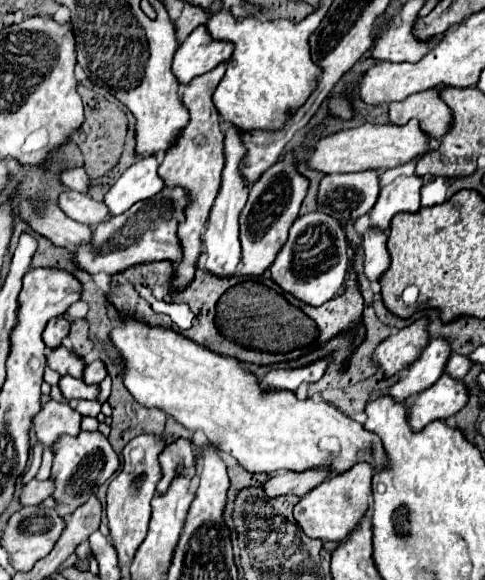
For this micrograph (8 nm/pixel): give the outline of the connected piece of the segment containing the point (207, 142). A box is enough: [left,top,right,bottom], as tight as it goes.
[158,63,226,291]

